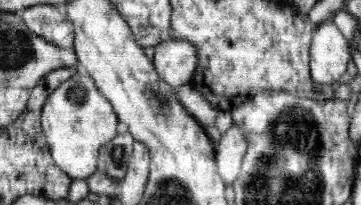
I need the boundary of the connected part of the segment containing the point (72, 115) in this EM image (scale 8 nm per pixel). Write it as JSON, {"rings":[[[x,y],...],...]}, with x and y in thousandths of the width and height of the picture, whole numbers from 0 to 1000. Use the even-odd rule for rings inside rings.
{"rings":[[[224,322],[213,337],[211,366],[133,463],[116,512],[111,600],[155,805],[202,878],[238,878],[271,829],[277,722],[327,649],[327,561],[255,376]]]}

